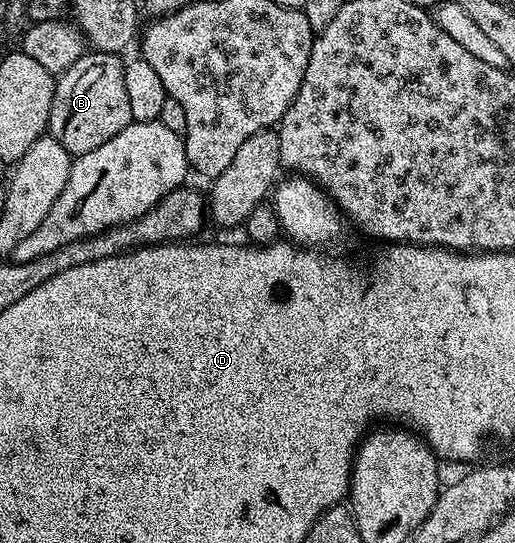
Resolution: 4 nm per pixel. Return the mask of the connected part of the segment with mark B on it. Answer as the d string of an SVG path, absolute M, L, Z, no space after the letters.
M88 51L69 71L62 73L56 79L53 106L49 114L47 127L50 136L72 156L89 154L89 150L97 150L97 146L105 146L109 138L121 134L125 126L133 123L129 110L129 93L125 90L125 74L123 73L124 61L118 55L109 52Z

